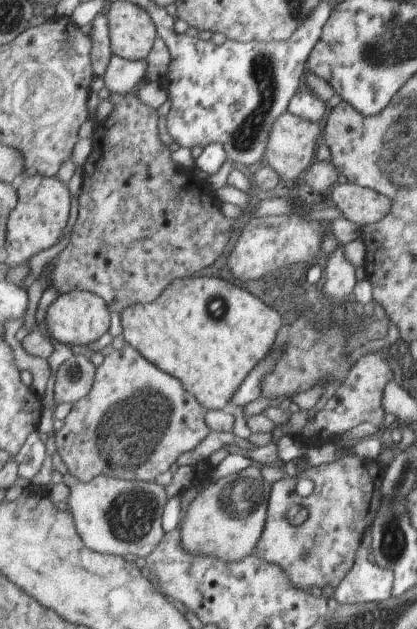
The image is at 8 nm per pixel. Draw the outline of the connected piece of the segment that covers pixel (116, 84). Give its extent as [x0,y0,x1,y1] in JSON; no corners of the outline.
[100,53,148,95]

